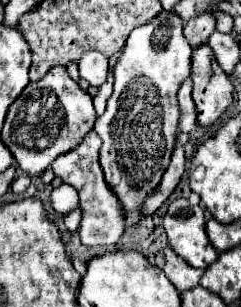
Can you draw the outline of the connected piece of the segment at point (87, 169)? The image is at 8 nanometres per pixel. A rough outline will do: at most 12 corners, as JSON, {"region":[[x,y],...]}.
{"region":[[100,137],[56,157],[52,171],[80,195],[80,241],[116,245],[126,219],[104,181]]}

